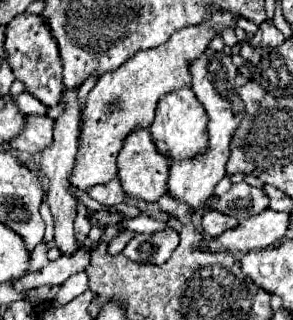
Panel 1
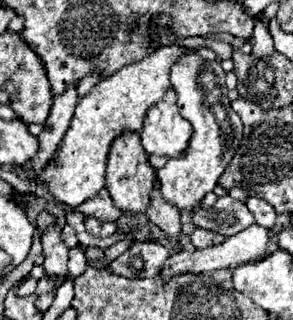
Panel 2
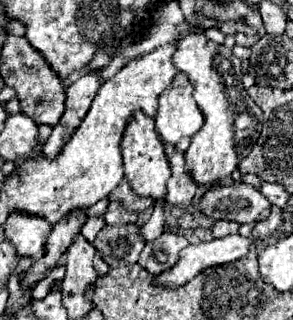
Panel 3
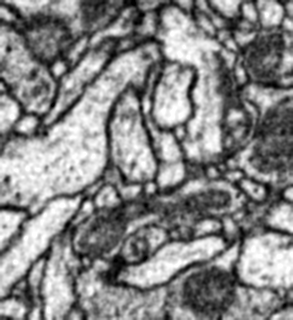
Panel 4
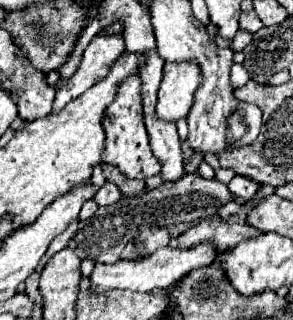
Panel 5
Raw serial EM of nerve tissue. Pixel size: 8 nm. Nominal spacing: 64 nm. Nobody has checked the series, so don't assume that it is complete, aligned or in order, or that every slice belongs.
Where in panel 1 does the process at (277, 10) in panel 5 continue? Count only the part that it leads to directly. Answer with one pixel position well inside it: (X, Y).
(267, 37)

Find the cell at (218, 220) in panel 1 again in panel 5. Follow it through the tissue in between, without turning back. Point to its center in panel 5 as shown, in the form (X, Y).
(224, 234)

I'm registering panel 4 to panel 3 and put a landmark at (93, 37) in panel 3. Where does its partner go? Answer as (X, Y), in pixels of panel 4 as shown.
(89, 25)

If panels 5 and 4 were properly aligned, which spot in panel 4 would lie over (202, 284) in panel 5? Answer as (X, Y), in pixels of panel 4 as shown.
(202, 284)

